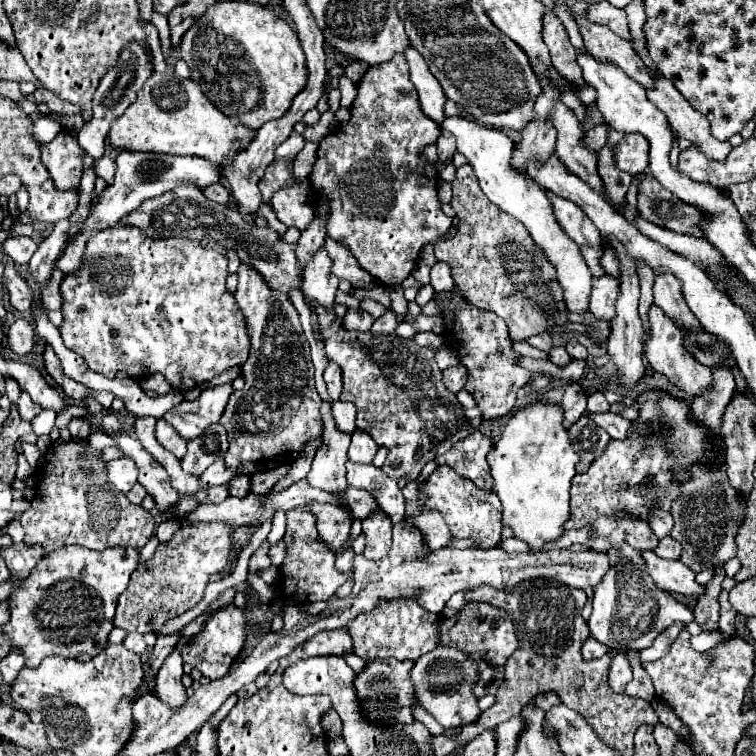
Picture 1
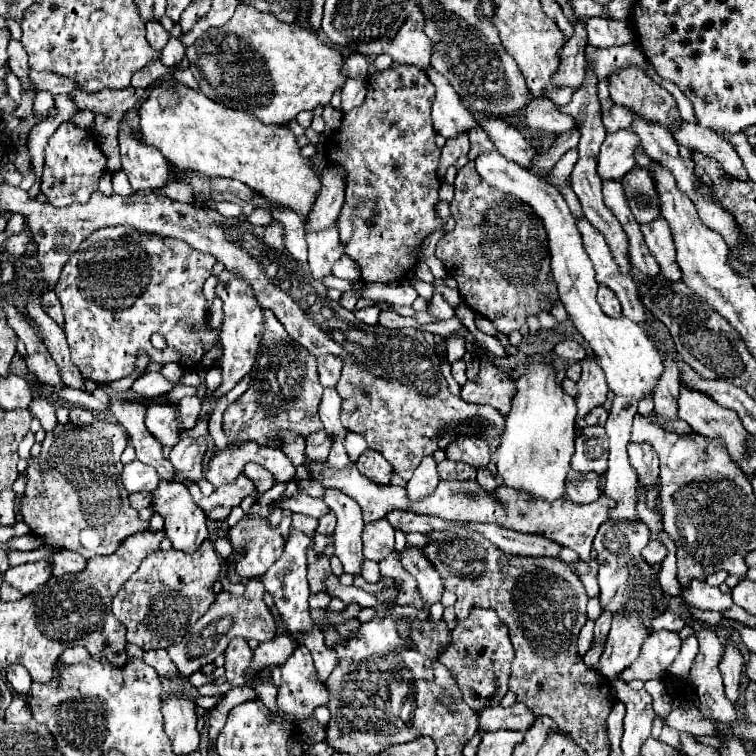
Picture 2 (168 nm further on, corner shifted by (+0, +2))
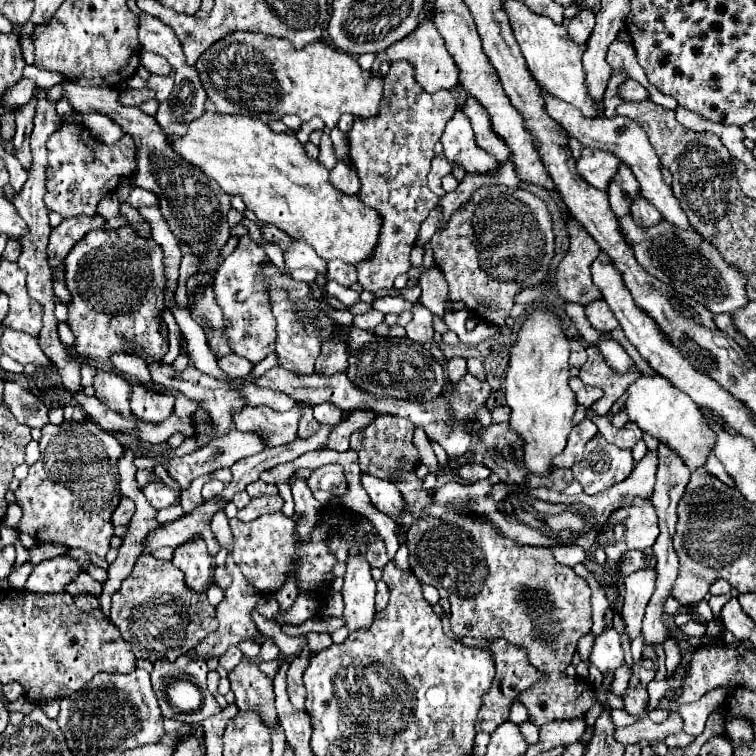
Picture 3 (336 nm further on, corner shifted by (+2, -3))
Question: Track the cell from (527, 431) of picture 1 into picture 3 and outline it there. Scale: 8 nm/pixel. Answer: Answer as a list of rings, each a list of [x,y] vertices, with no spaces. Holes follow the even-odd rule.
[[[536,309],[522,325],[516,341],[510,347],[510,367],[506,373],[504,395],[512,409],[510,431],[524,441],[522,467],[536,477],[550,477],[554,457],[566,449],[568,433],[574,429],[572,417],[576,411],[574,391],[568,387],[570,345],[554,313]]]

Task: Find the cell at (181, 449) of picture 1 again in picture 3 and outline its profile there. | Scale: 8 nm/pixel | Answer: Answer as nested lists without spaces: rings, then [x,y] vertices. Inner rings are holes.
[[[132,385],[132,411],[140,421],[162,423],[172,415],[174,397]]]

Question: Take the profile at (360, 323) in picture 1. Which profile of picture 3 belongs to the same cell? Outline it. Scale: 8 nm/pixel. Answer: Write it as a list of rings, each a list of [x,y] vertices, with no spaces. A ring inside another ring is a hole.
[[[368,311],[368,313],[360,313],[360,315],[356,315],[354,317],[354,327],[358,327],[358,329],[374,329],[376,325],[380,325],[384,321],[384,313],[380,313],[380,311]]]

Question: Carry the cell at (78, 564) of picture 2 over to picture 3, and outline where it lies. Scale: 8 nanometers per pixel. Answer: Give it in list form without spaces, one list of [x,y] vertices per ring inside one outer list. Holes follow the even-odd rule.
[[[80,571],[78,577],[66,585],[66,591],[74,593],[74,595],[76,593],[94,593],[94,595],[100,595],[102,593],[102,583],[92,579],[86,571]]]

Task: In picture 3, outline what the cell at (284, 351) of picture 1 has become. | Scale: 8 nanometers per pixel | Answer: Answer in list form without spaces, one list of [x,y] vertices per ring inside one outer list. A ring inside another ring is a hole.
[[[304,405],[302,407],[302,417],[300,417],[300,423],[298,423],[298,437],[300,439],[308,439],[312,435],[316,435],[320,429],[320,423],[312,417],[312,405]]]

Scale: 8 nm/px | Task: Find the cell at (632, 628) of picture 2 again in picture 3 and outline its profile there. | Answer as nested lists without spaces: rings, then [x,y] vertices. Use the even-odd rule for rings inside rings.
[[[636,571],[624,577],[624,599],[620,607],[620,619],[624,623],[624,633],[634,641],[642,631],[642,619],[648,599],[654,591],[654,571]]]

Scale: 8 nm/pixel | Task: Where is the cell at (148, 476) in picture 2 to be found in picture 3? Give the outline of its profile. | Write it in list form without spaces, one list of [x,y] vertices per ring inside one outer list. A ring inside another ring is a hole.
[[[150,481],[148,485],[142,487],[142,493],[146,495],[148,503],[154,507],[154,509],[162,509],[162,507],[168,507],[168,505],[174,505],[178,501],[176,493],[170,491],[164,483],[160,481]]]

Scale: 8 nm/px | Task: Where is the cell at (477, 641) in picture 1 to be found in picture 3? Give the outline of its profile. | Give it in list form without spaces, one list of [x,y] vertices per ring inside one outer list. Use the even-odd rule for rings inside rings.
[[[488,639],[488,651],[492,653],[492,661],[496,665],[496,675],[494,675],[492,687],[482,697],[482,707],[480,707],[478,719],[476,719],[476,731],[492,733],[500,723],[504,723],[508,719],[508,709],[512,705],[512,699],[516,699],[524,687],[530,687],[532,683],[536,683],[540,679],[540,673],[528,663],[528,657],[524,655],[522,647],[510,645],[504,639]]]

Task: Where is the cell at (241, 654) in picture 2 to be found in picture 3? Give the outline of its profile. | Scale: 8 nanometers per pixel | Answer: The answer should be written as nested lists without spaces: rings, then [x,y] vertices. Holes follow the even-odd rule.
[[[242,659],[230,673],[228,673],[232,693],[236,695],[236,705],[240,711],[256,711],[268,727],[276,721],[274,709],[274,691],[272,679],[258,669],[256,663]]]

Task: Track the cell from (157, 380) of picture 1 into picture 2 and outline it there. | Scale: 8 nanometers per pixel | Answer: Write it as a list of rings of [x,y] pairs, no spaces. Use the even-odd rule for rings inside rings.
[[[170,362],[170,364],[166,364],[166,366],[162,368],[162,376],[164,376],[166,380],[174,382],[174,384],[182,378],[182,374],[184,374],[184,368],[182,368],[180,364],[176,364],[176,362]]]

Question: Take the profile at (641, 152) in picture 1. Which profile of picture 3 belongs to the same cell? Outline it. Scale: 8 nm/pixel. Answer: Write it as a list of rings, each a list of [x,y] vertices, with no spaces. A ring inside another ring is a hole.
[[[584,147],[582,157],[578,159],[580,177],[600,191],[608,189],[608,183],[616,175],[618,167],[620,167],[620,159],[616,159],[616,155],[592,147]]]

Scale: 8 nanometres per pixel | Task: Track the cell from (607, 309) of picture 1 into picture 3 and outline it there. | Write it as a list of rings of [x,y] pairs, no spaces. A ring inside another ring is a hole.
[[[596,299],[596,301],[588,303],[586,317],[592,323],[592,327],[596,327],[602,333],[618,327],[618,319],[612,315],[612,309],[608,307],[608,303],[604,303],[604,299]]]

